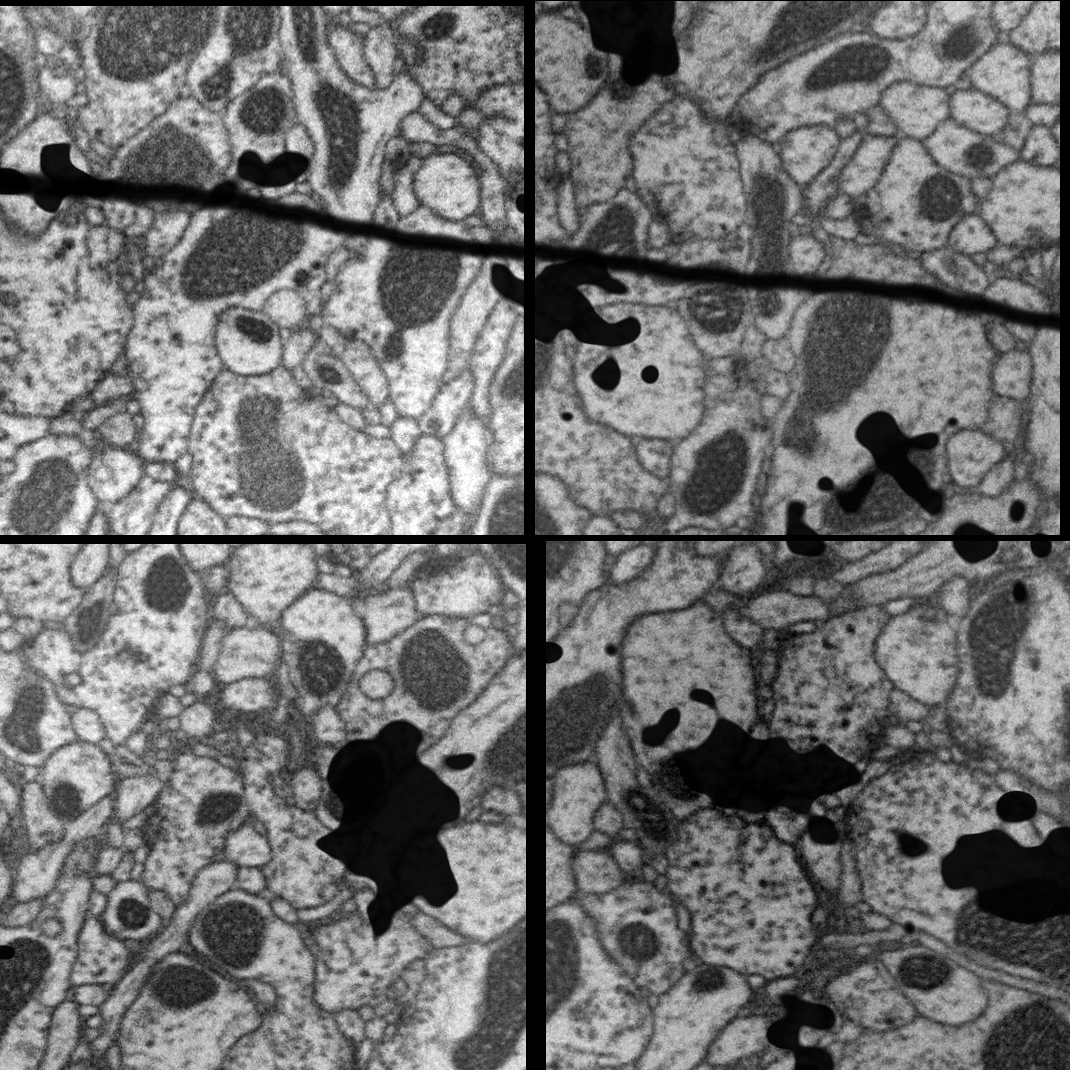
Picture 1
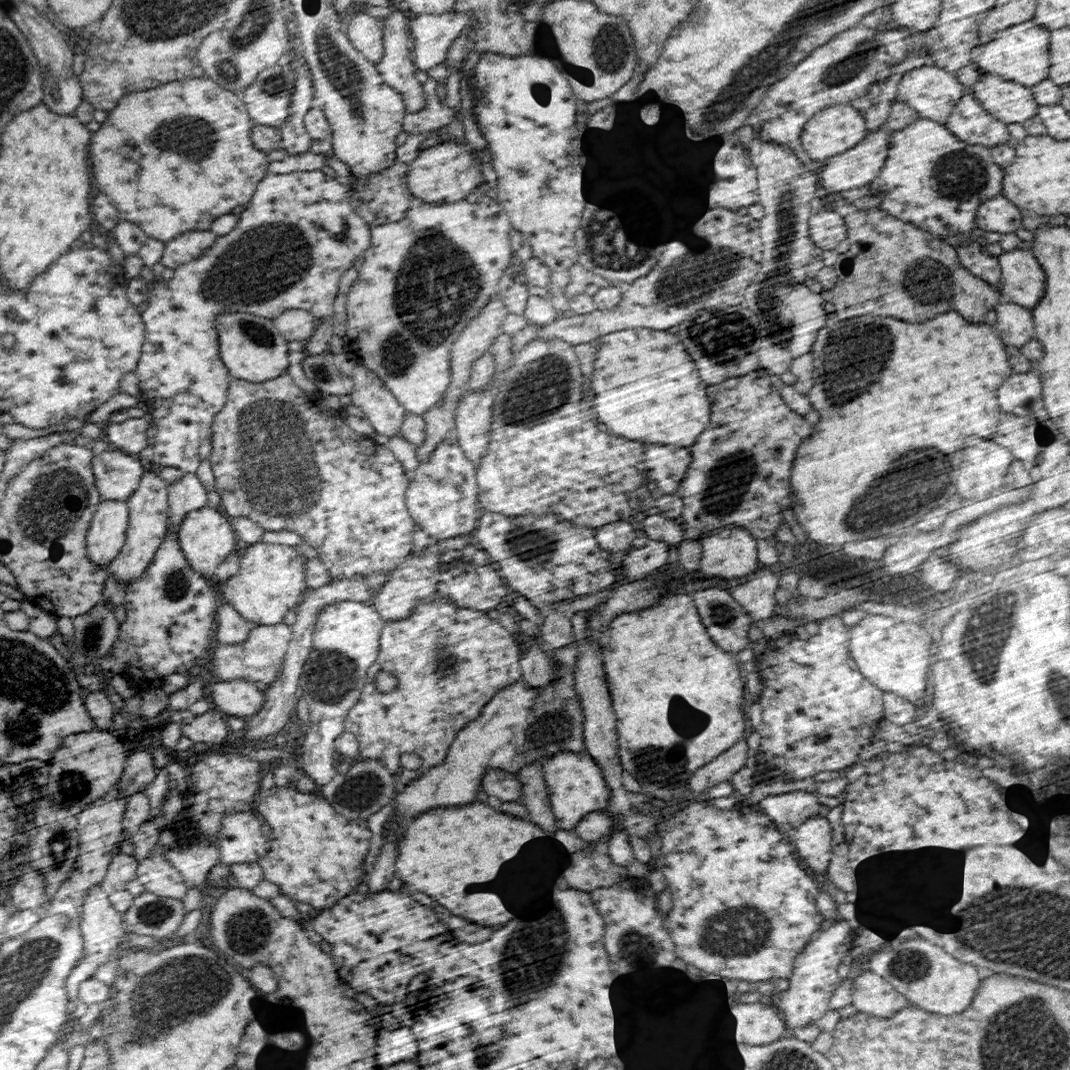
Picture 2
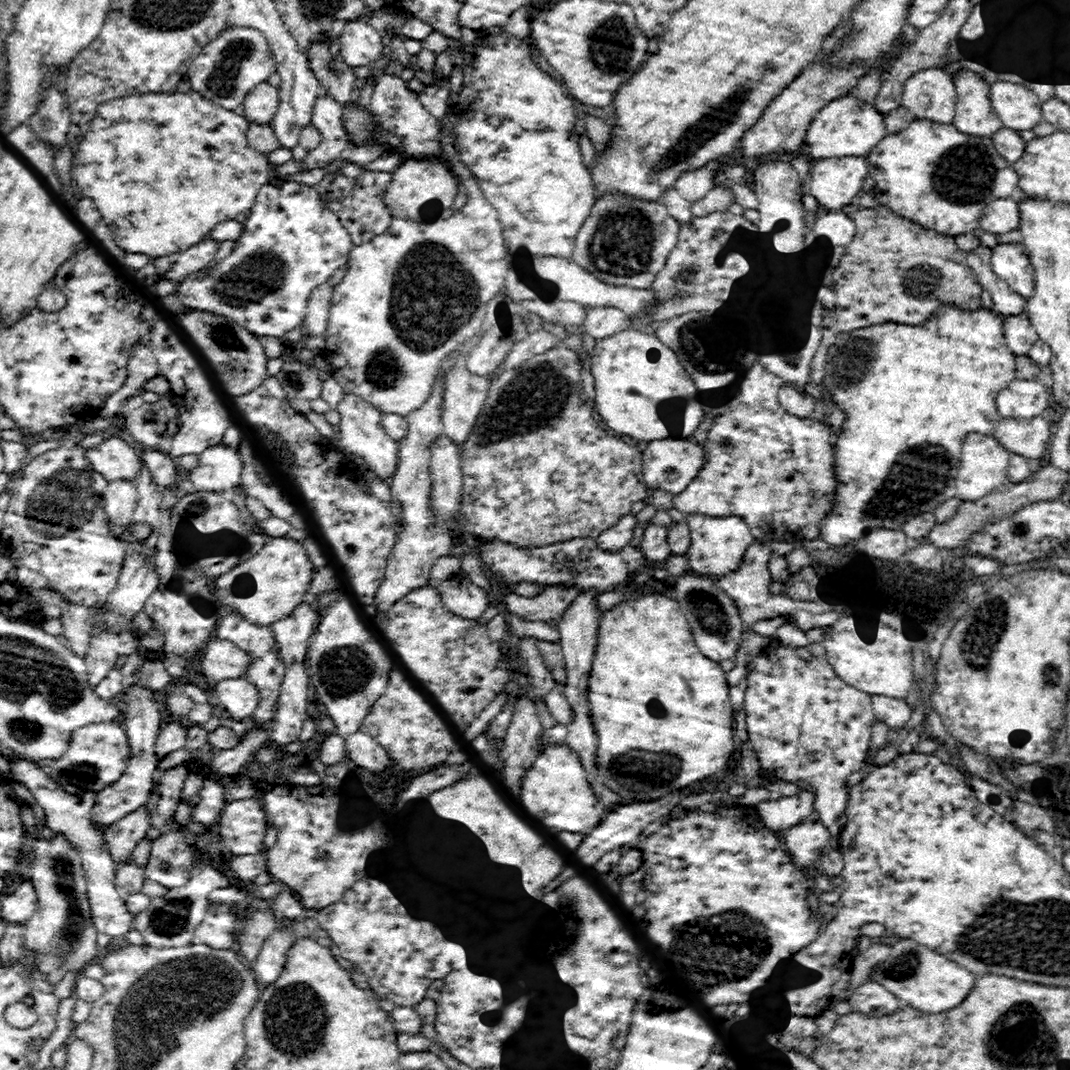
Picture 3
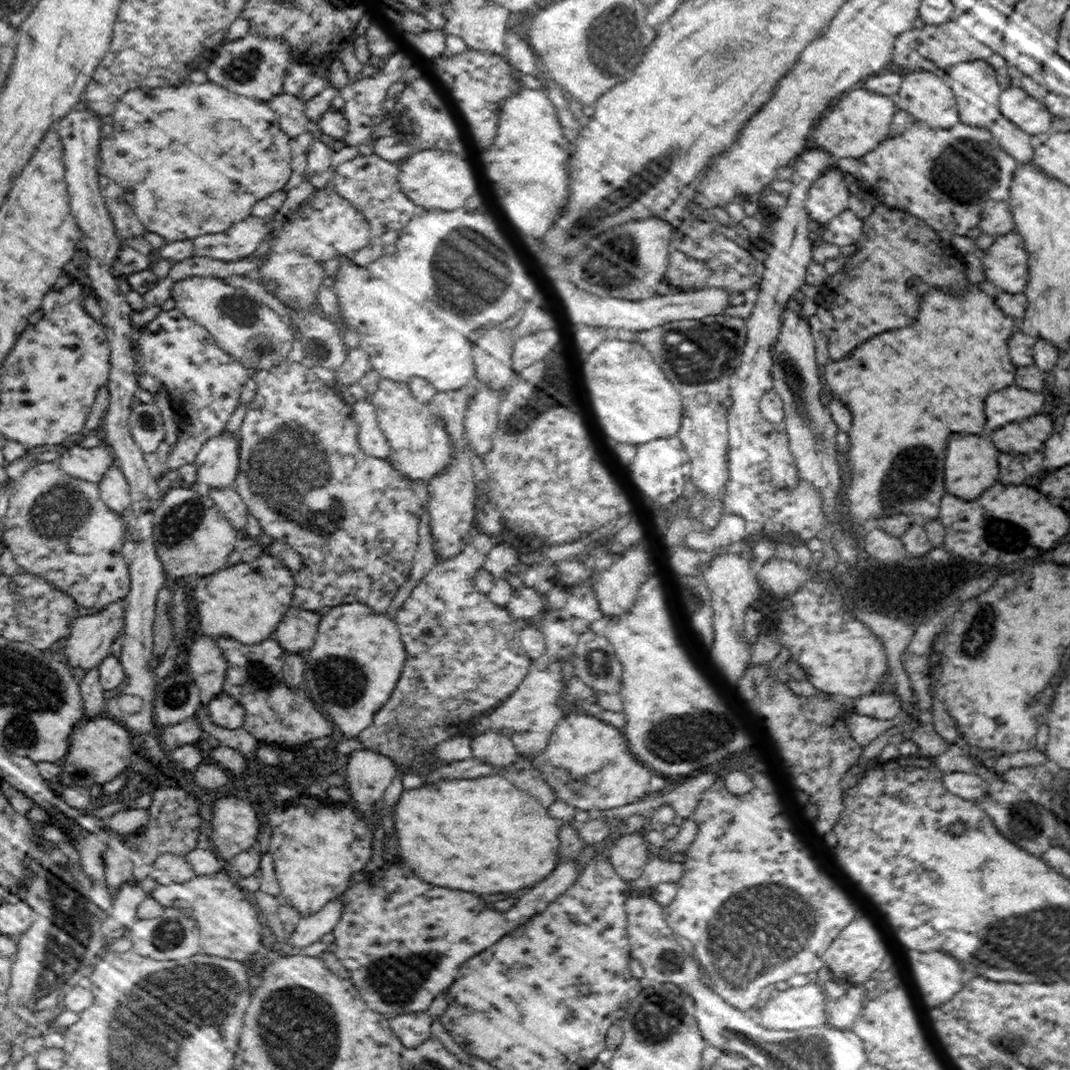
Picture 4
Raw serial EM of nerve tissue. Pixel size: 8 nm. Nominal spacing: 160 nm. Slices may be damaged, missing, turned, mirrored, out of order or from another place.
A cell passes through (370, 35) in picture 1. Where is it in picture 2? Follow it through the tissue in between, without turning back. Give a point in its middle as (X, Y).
(397, 69)

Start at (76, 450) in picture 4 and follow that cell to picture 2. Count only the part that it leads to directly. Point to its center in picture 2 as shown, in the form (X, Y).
(117, 474)

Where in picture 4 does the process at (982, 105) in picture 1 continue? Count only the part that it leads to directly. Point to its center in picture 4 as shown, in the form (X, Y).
(1030, 115)

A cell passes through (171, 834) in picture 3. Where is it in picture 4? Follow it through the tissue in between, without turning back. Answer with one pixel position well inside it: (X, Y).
(170, 869)

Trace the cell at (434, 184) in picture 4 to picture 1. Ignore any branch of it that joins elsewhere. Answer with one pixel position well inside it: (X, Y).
(448, 184)

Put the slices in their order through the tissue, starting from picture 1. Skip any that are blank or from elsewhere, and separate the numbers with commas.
1, 2, 3, 4

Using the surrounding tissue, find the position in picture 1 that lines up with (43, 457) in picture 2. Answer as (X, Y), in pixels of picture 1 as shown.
(33, 454)

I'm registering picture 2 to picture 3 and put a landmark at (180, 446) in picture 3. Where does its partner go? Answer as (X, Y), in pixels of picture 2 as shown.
(165, 458)

